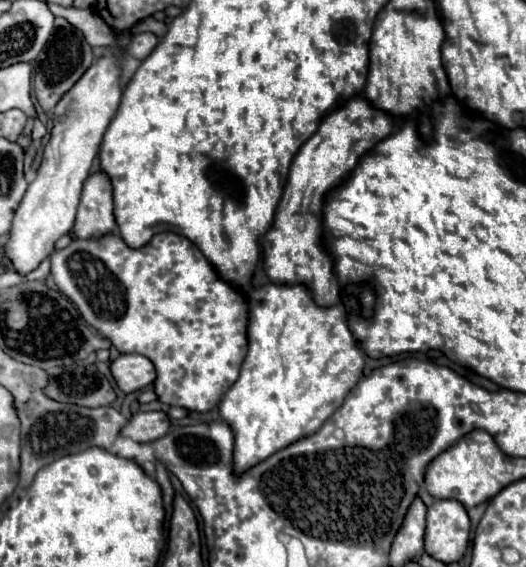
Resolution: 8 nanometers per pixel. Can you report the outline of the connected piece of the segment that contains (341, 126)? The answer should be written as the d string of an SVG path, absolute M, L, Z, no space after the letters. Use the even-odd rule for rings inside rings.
M353 95L341 109L335 109L321 121L317 133L309 137L295 155L273 223L261 237L263 265L267 277L277 285L303 285L319 307L339 303L339 281L333 273L333 261L321 249L321 209L325 193L337 187L353 171L363 153L397 129L397 117L375 109L365 97Z

